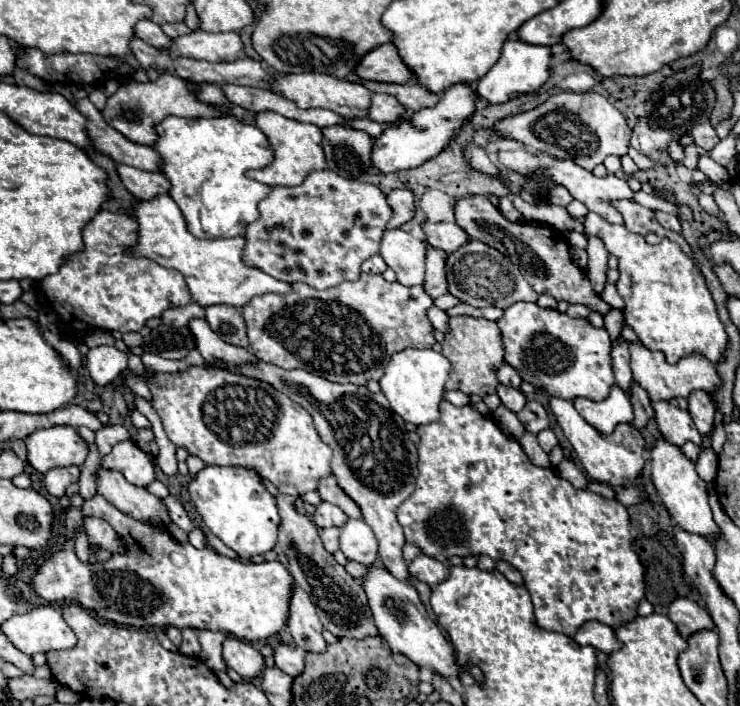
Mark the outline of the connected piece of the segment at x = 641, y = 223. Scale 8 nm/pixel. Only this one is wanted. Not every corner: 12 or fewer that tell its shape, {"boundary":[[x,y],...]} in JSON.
{"boundary":[[616,200],[624,226],[636,234],[656,232],[670,238],[694,258],[680,234],[668,232],[654,220],[654,212],[634,200]]}

